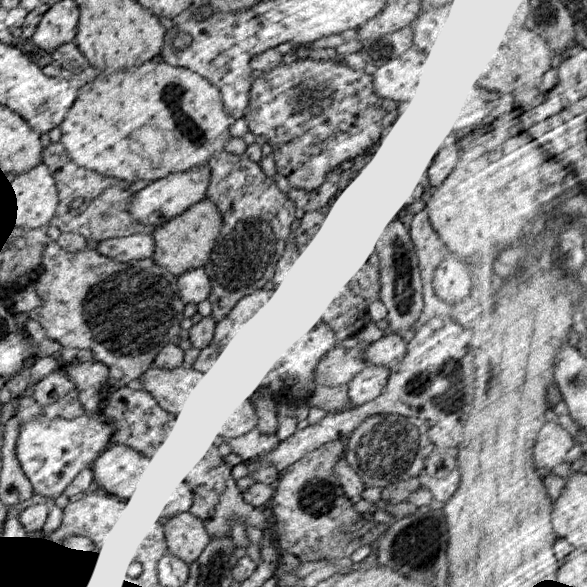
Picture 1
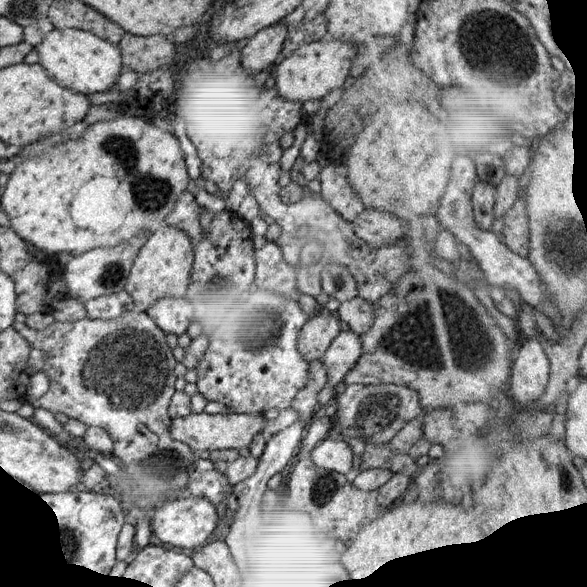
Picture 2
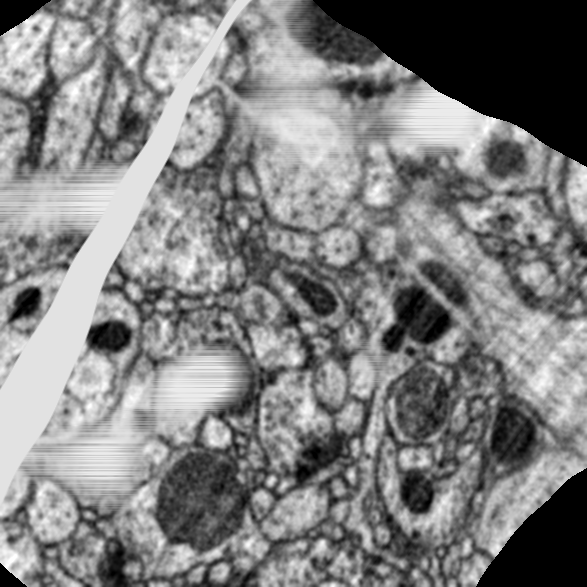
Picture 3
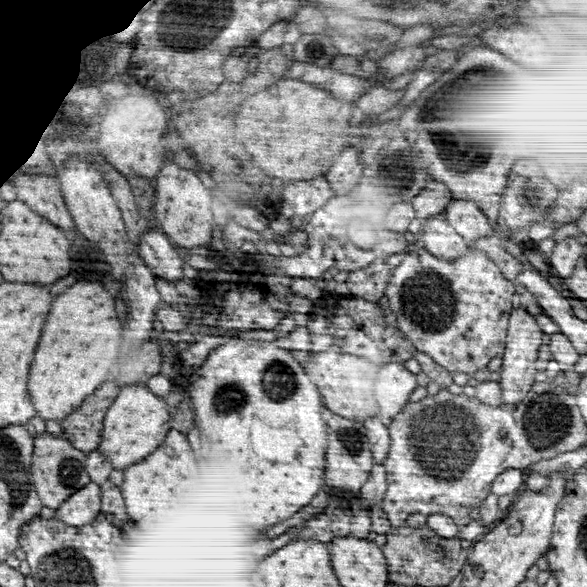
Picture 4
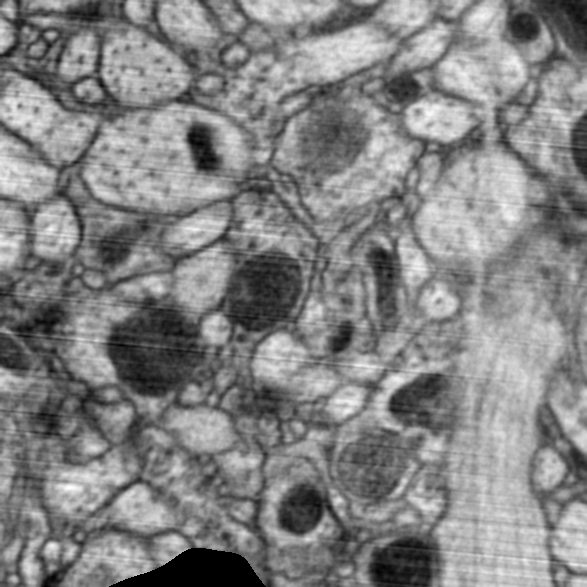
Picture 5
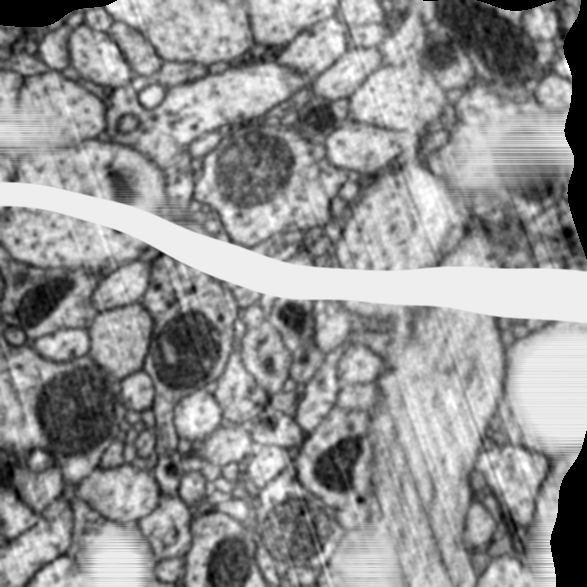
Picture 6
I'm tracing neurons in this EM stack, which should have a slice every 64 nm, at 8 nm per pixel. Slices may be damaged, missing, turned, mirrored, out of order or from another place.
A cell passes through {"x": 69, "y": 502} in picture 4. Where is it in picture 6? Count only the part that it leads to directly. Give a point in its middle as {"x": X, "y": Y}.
{"x": 54, "y": 48}

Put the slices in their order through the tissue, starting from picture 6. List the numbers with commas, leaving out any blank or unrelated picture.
6, 5, 1, 3, 2, 4

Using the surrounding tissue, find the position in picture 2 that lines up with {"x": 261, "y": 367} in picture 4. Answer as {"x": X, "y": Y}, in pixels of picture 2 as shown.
{"x": 166, "y": 177}

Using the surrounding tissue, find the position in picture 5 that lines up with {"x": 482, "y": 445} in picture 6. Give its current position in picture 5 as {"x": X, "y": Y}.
{"x": 559, "y": 386}

